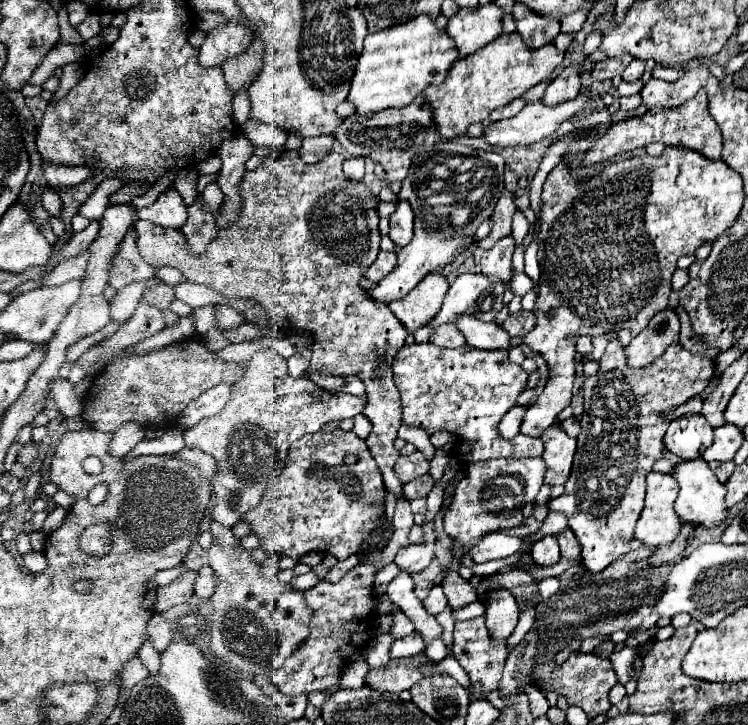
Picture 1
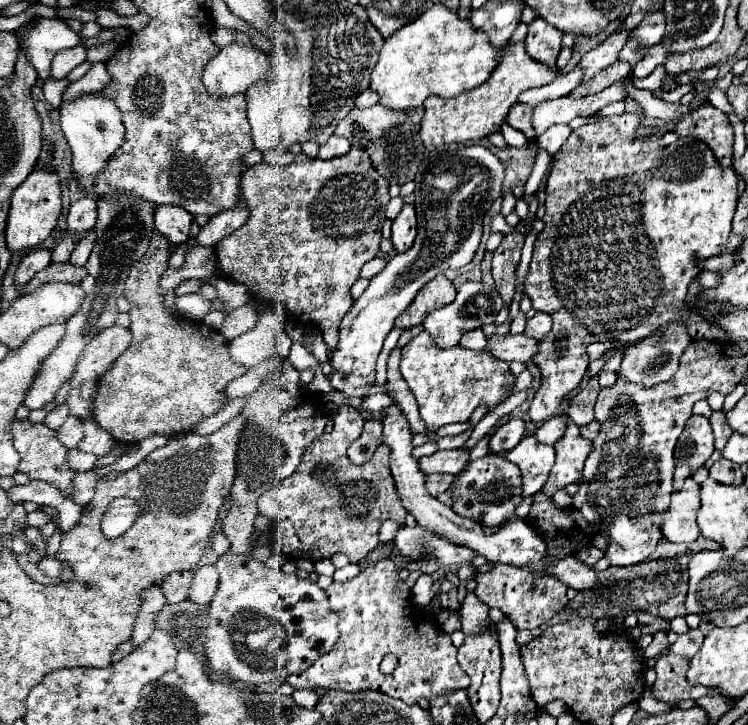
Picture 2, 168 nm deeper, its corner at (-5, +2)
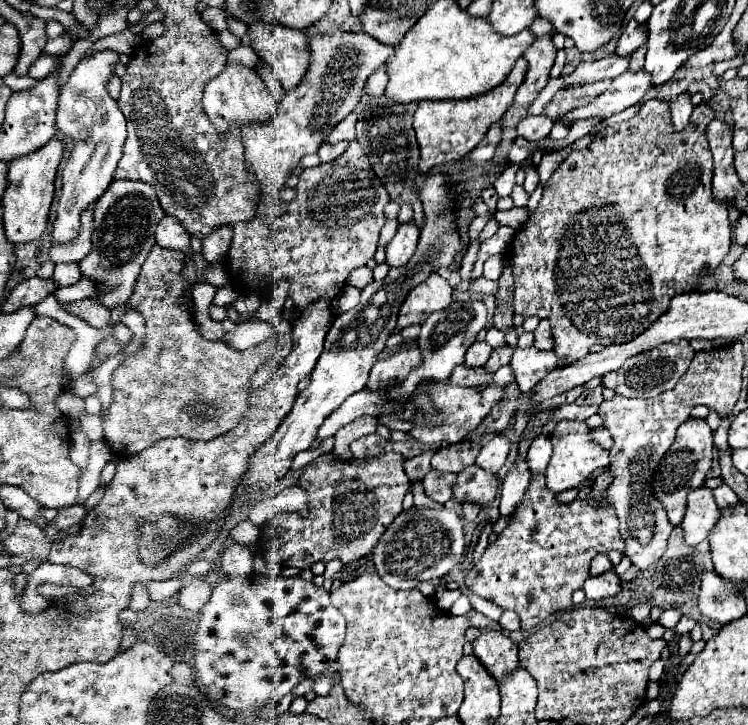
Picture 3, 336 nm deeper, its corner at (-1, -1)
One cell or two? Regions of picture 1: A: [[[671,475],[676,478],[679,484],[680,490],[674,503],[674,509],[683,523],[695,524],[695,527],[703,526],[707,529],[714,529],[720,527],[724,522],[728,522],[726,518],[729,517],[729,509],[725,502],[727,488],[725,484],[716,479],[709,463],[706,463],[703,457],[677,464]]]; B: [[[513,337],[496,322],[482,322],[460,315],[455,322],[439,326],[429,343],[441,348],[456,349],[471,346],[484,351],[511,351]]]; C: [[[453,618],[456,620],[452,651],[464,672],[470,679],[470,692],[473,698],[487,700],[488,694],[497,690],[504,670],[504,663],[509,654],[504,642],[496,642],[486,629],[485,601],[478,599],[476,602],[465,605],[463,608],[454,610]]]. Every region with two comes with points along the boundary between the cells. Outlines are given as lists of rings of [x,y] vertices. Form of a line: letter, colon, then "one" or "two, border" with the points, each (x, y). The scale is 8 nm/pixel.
A: one
B: two, border (453, 322), (464, 336), (467, 345)
C: two, border (484, 616), (481, 615), (457, 622)

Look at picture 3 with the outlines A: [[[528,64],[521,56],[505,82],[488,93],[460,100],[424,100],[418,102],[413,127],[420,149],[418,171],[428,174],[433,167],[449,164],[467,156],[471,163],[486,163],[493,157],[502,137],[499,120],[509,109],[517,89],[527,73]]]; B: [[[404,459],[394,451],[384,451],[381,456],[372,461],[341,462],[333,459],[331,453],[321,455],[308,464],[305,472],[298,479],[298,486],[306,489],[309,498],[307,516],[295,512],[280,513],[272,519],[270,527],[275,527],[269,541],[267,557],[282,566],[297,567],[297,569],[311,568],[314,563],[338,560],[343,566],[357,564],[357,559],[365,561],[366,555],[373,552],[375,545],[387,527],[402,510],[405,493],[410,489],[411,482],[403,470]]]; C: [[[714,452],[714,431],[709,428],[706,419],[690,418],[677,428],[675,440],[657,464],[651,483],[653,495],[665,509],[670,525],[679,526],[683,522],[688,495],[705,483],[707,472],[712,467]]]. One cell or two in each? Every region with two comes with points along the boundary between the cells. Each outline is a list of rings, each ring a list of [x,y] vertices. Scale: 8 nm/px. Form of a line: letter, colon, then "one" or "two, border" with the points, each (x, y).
A: two, border (498, 122), (484, 134), (476, 147), (467, 155)
B: one
C: one

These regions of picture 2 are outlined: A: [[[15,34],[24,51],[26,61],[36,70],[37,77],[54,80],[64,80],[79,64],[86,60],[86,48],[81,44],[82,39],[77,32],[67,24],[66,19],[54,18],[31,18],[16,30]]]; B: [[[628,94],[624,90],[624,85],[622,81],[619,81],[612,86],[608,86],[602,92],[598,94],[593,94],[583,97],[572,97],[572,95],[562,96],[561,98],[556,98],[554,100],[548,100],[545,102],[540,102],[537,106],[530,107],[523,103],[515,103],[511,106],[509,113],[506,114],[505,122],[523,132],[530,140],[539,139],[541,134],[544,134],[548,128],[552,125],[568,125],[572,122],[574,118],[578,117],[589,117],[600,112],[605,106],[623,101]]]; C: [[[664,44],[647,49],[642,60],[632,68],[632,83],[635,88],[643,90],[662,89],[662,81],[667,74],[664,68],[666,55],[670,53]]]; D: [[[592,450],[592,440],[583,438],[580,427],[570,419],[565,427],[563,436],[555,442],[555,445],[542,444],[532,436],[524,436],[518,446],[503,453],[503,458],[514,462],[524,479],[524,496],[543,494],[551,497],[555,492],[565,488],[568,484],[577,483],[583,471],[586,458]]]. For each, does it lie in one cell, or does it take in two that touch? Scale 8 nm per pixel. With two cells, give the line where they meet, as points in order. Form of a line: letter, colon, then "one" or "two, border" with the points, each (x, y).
A: two, border (80, 43), (72, 47), (60, 49), (54, 55), (49, 64), (49, 77)
B: two, border (532, 107), (529, 115), (529, 126), (534, 139)
C: two, border (663, 65), (659, 64), (643, 77), (631, 77)
D: two, border (554, 445), (554, 463), (541, 489), (537, 492)

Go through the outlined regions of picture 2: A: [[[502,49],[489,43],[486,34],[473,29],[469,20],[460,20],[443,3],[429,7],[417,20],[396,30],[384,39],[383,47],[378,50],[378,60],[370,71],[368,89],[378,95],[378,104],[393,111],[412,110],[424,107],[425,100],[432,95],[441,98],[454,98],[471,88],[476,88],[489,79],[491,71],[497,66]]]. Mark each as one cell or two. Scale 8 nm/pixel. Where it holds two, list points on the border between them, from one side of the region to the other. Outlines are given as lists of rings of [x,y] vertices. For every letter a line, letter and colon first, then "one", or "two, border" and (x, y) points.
A: one

